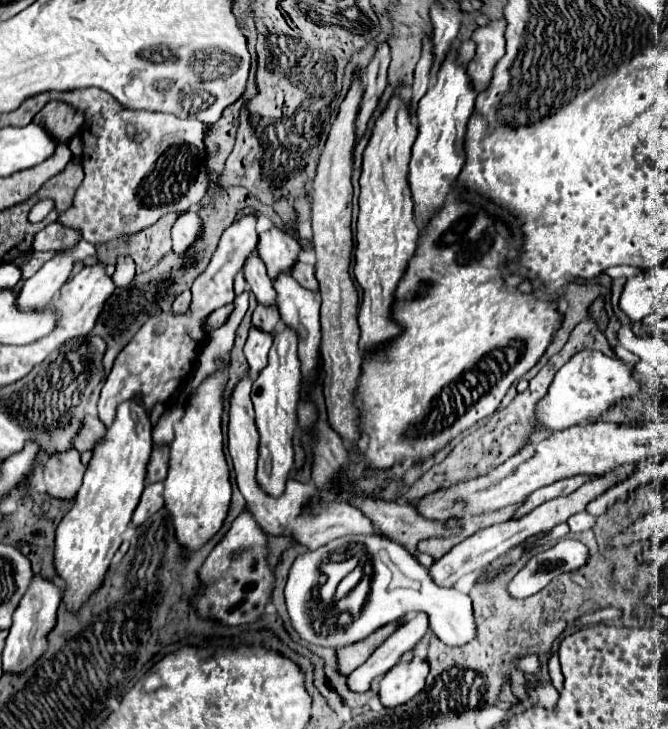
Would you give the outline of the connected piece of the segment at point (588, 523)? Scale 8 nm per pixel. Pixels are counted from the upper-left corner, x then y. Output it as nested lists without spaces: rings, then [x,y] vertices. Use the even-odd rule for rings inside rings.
[[[577,513],[577,515],[573,515],[571,519],[567,519],[567,523],[569,523],[571,531],[577,533],[577,531],[593,529],[593,527],[595,527],[595,517],[591,517],[591,515],[587,515],[587,513]]]

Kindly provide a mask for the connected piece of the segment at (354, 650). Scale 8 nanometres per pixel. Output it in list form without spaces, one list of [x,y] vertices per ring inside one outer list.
[[[397,619],[397,621],[393,621],[393,623],[387,623],[387,625],[379,627],[377,631],[373,631],[369,637],[361,639],[361,641],[349,645],[349,647],[339,649],[339,651],[337,651],[339,671],[345,673],[345,675],[349,675],[353,669],[357,669],[359,665],[363,665],[363,663],[369,659],[369,655],[401,625],[401,621],[403,621],[403,619]]]

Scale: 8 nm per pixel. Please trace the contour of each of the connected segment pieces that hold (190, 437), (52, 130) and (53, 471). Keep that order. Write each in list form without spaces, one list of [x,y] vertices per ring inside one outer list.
[[[217,359],[217,371],[211,373],[197,389],[195,393],[189,397],[187,405],[185,405],[185,413],[183,419],[175,425],[175,439],[171,443],[171,459],[169,459],[169,475],[165,479],[165,507],[173,517],[175,523],[175,533],[177,539],[183,547],[195,551],[199,549],[203,543],[207,543],[223,525],[223,519],[227,515],[229,503],[231,503],[231,483],[229,483],[229,467],[225,461],[225,453],[223,453],[223,427],[221,427],[221,419],[223,419],[223,409],[225,409],[225,387],[229,381],[229,363],[223,363],[221,359]]]
[[[51,101],[35,115],[33,123],[47,127],[47,133],[57,143],[69,143],[79,133],[79,127],[83,123],[83,113],[67,103]]]
[[[67,449],[49,455],[43,461],[43,473],[45,473],[45,485],[49,495],[71,499],[81,487],[85,465],[79,459],[79,451]]]

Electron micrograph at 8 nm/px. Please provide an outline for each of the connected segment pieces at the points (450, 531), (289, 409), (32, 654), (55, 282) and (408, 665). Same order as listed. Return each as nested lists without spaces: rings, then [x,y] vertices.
[[[355,499],[353,505],[357,509],[361,509],[369,519],[371,523],[377,527],[379,533],[399,541],[407,551],[417,558],[417,560],[426,568],[431,567],[435,560],[428,555],[419,553],[415,550],[417,543],[423,541],[423,539],[431,539],[431,537],[451,537],[451,535],[459,535],[461,533],[461,525],[455,521],[455,519],[445,519],[445,521],[437,521],[437,519],[427,519],[423,515],[419,515],[419,509],[415,503],[411,501],[405,501],[405,503],[397,503],[397,501],[391,501],[391,503],[385,503],[385,501],[373,501],[373,499]]]
[[[281,327],[273,333],[273,345],[269,351],[269,363],[253,381],[251,401],[255,407],[255,421],[261,435],[259,445],[259,463],[257,463],[257,479],[263,489],[271,495],[281,495],[289,471],[295,461],[293,451],[293,435],[299,425],[297,403],[301,393],[301,361],[297,355],[299,337],[291,327]]]
[[[35,575],[29,583],[29,589],[25,591],[19,607],[15,609],[13,615],[13,625],[9,629],[9,637],[3,649],[3,669],[5,671],[25,671],[29,669],[35,659],[39,659],[39,655],[47,649],[47,633],[53,629],[55,625],[55,615],[57,615],[57,607],[61,601],[61,589],[47,577],[43,575]]]
[[[79,241],[75,247],[65,249],[55,259],[49,259],[33,277],[23,283],[15,301],[17,307],[21,311],[43,311],[43,307],[47,307],[47,303],[59,293],[63,283],[69,279],[73,263],[83,261],[87,257],[97,257],[97,251],[91,243]]]
[[[413,655],[413,659],[405,663],[397,663],[379,683],[379,697],[385,707],[403,705],[413,699],[423,687],[425,677],[429,673],[429,665],[423,657]]]

